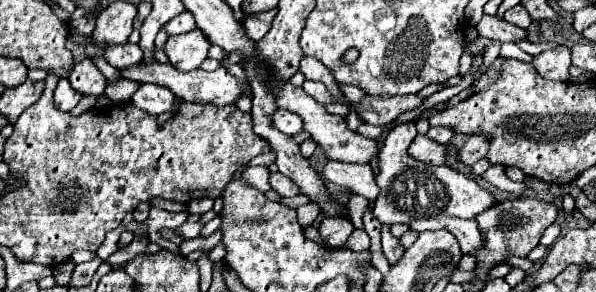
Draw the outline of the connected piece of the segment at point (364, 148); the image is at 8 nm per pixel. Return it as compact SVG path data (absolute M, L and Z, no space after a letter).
M276 83L276 103L280 103L280 109L288 109L298 113L304 119L304 131L312 135L312 139L322 145L328 159L342 161L342 163L370 163L370 159L376 155L376 141L358 135L356 131L350 131L346 127L346 121L338 115L326 113L326 109L316 103L302 87L294 87L288 83Z

